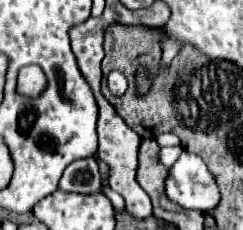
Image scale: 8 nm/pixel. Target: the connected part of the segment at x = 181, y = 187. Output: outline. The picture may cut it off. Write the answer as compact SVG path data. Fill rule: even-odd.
M188 151L170 169L166 179L166 195L181 207L208 212L220 203L218 185L206 163Z

